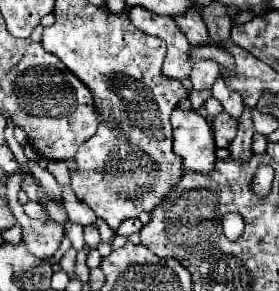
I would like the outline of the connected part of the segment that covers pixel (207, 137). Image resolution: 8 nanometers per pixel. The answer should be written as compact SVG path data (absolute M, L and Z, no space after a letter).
M179 111L171 115L173 153L183 159L185 171L209 175L215 169L215 133L205 117L195 111Z

